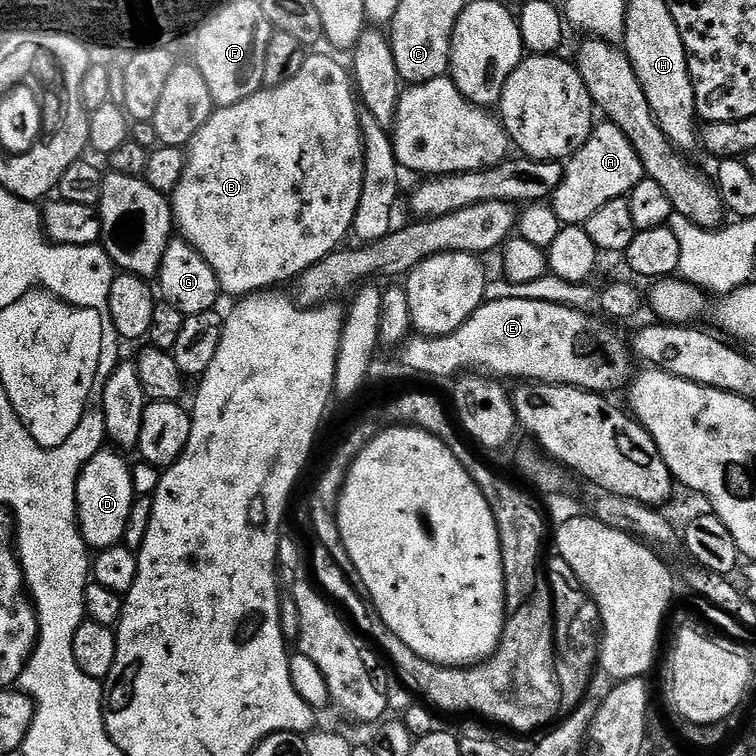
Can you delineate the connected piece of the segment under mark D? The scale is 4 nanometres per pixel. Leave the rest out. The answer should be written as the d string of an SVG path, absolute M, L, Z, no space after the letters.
M101 450L90 458L90 462L80 473L76 484L76 522L80 526L80 536L92 550L117 547L128 532L132 520L132 503L138 500L133 484L133 469L128 469L125 458L119 451Z

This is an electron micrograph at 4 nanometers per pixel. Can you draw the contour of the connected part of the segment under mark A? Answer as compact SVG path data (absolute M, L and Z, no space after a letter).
M600 122L593 127L587 142L567 161L562 172L562 183L550 197L550 207L561 225L584 226L608 203L625 199L643 179L644 167L626 134L622 134L618 126Z

